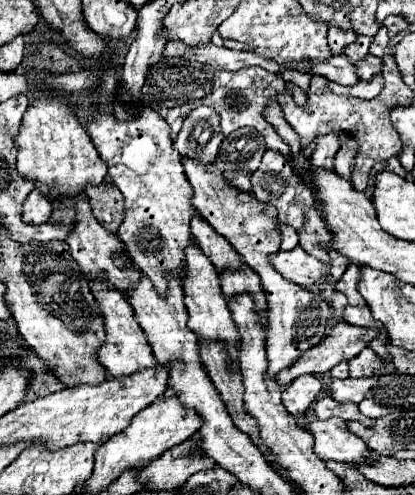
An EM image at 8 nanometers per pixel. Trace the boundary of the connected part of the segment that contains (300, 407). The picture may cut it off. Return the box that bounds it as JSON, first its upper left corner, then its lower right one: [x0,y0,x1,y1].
[282,374,322,418]

